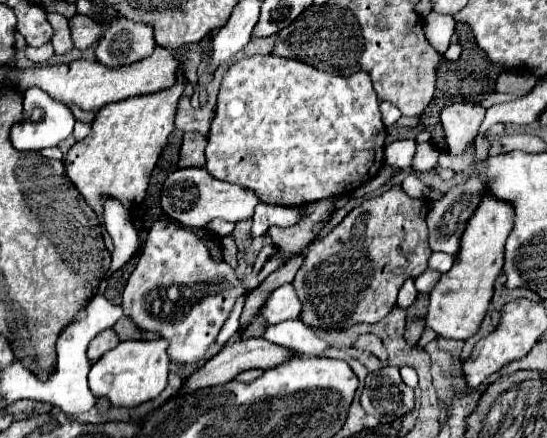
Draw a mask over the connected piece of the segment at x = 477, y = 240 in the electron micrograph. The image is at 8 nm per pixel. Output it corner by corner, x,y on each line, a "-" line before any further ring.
484,191
480,195
476,213
470,217
460,237
460,249
456,253
454,267
440,277
440,281
430,293
426,325
434,329
440,337
468,339
478,331
488,311
488,303
494,293
494,283
502,273
504,243
512,231
512,223
514,207
510,205
510,201
496,199
492,193

